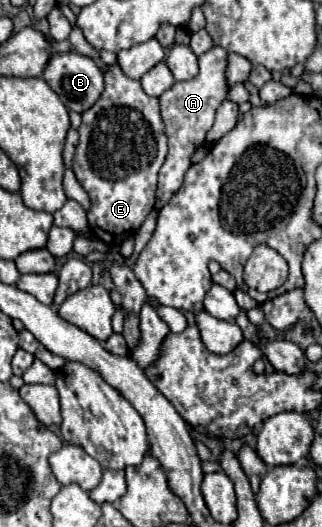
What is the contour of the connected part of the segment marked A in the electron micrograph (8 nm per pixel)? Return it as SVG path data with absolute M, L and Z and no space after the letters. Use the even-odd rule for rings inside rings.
M212 47L210 51L198 57L200 73L188 81L176 81L168 91L160 95L160 115L166 127L168 137L168 157L158 175L158 199L156 209L166 205L170 197L180 189L184 173L192 165L192 155L198 147L204 145L206 133L214 123L214 113L218 105L226 99L226 65L228 65L228 51L222 47Z

